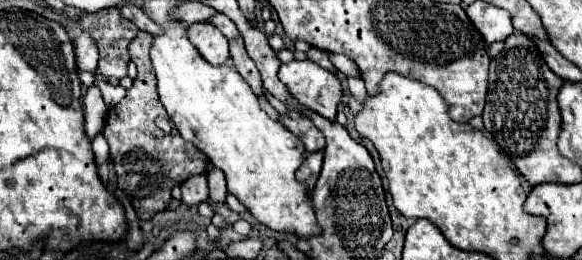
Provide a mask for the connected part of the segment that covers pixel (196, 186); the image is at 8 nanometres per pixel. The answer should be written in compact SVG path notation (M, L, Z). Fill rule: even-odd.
M204 174L192 176L180 188L182 188L182 204L186 204L186 206L194 206L194 204L208 200L208 182L206 182Z

